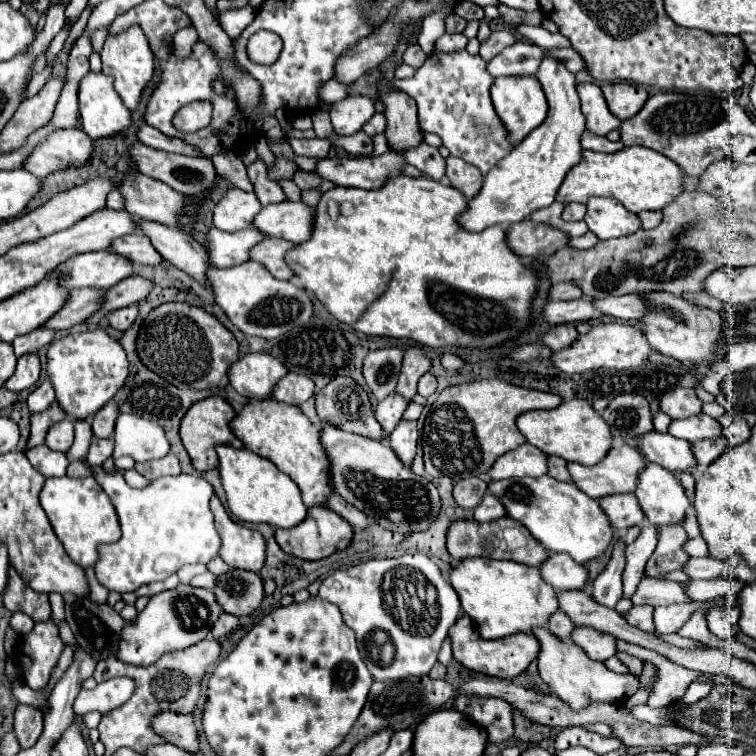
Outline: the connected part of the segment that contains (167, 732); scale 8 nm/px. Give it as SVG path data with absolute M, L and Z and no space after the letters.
M162 712L154 720L154 730L162 738L166 738L170 744L180 746L192 754L200 750L200 740L198 740L198 730L196 722L192 716L182 716L174 712Z

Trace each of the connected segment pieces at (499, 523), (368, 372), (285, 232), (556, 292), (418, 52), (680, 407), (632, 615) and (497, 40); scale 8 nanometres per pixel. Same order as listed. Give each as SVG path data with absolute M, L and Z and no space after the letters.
M504 516L488 524L476 524L476 520L456 520L456 524L448 528L446 540L448 540L448 552L456 560L462 560L468 556L484 556L484 558L496 558L496 560L514 560L528 566L540 566L548 556L548 550L544 550L530 536L530 532L510 516Z
M384 348L374 350L364 358L364 380L378 402L394 392L402 368L402 356L404 352L400 348Z
M280 202L264 206L262 212L254 218L254 226L266 236L276 236L302 244L312 236L312 224L316 218L316 208L306 206L306 202Z
M572 282L556 284L550 290L550 300L574 300L574 298L580 298L580 296L582 296L582 292Z
M414 44L414 46L408 46L408 48L406 48L402 60L404 60L406 64L410 64L412 68L420 68L420 66L424 64L424 60L426 60L426 54L422 52L422 48L420 48L418 44Z
M676 388L660 398L660 410L672 420L702 414L702 400L696 396L694 388Z
M632 606L630 612L626 612L626 620L628 624L648 632L648 634L656 634L656 628L654 628L654 622L652 622L652 612L654 608L648 608L648 606Z
M508 30L492 32L490 38L488 38L484 44L480 44L480 56L482 56L484 60L492 60L496 54L500 54L504 48L512 46L514 42L516 42L516 38L514 38L514 34L508 32Z

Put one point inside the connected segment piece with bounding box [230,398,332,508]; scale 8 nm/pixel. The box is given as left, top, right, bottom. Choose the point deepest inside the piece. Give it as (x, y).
(280, 432)

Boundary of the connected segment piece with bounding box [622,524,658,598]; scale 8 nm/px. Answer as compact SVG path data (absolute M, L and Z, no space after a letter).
M648 524L642 528L640 536L626 546L626 570L624 570L624 598L632 598L638 582L644 576L644 566L648 556L654 552L658 542L658 528Z

